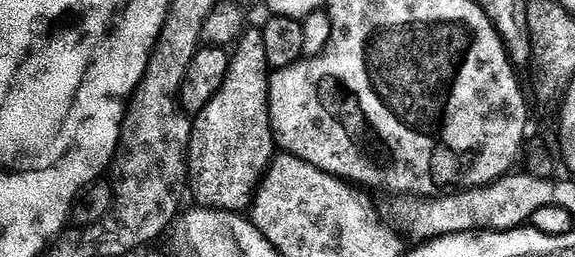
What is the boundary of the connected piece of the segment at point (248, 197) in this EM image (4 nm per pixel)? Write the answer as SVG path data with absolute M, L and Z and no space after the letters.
M247 28L238 38L232 53L230 70L220 91L206 105L197 110L193 118L192 157L196 162L196 176L192 181L192 193L203 206L233 211L245 210L252 201L254 190L276 155L274 124L270 122L270 74L268 55L264 55L264 35L261 28Z

